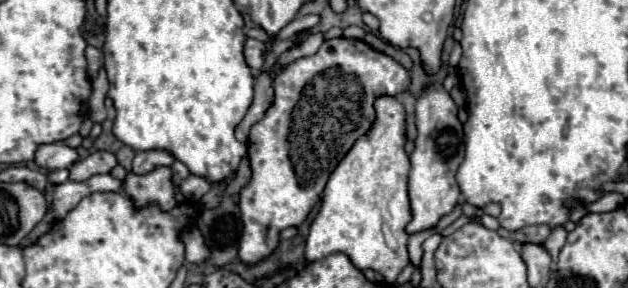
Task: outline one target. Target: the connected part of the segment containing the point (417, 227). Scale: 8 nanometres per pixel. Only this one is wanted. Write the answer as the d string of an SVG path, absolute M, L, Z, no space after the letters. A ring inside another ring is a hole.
M429 86L417 98L415 104L415 124L417 138L415 148L409 154L411 174L409 174L409 198L413 220L407 224L407 232L421 232L435 226L445 214L449 214L459 202L459 186L455 182L457 166L463 162L465 144L463 144L463 126L457 118L457 106L449 92L439 86Z

